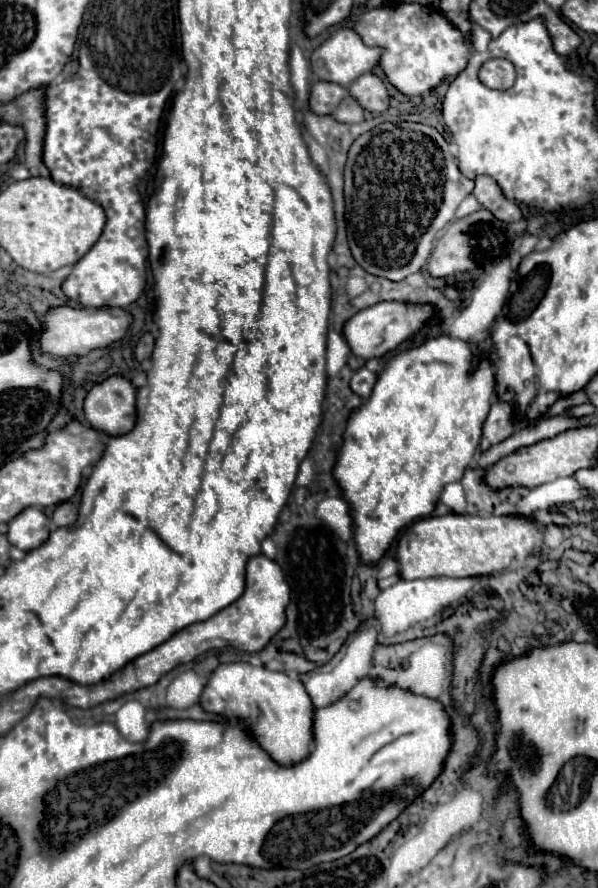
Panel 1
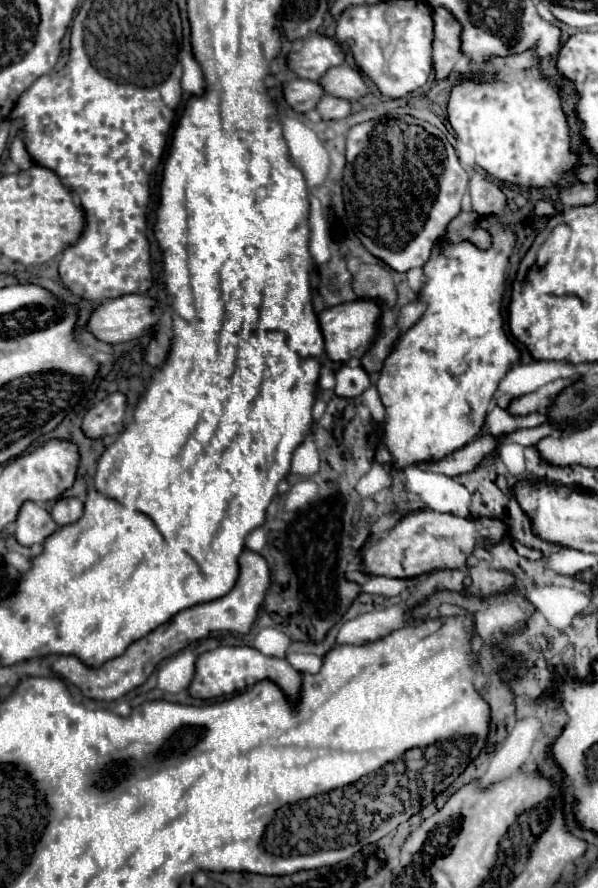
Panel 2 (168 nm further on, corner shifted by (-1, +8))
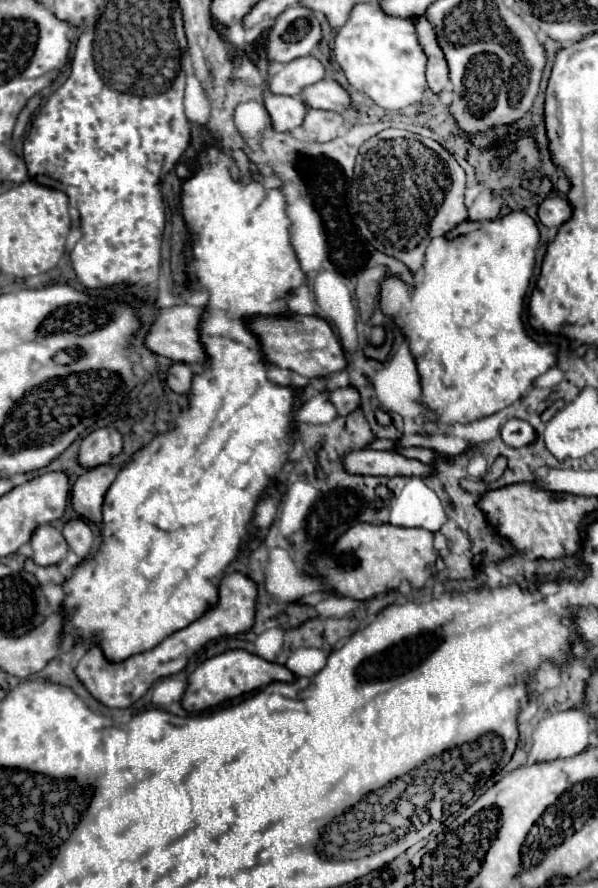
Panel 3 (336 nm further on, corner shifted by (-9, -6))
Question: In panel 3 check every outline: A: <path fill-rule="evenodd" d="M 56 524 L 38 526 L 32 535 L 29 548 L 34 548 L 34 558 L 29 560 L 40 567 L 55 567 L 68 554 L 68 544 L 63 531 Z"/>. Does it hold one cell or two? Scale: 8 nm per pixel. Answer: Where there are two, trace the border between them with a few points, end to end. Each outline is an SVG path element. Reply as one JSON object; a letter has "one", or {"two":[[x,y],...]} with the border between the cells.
{"A":"one"}

